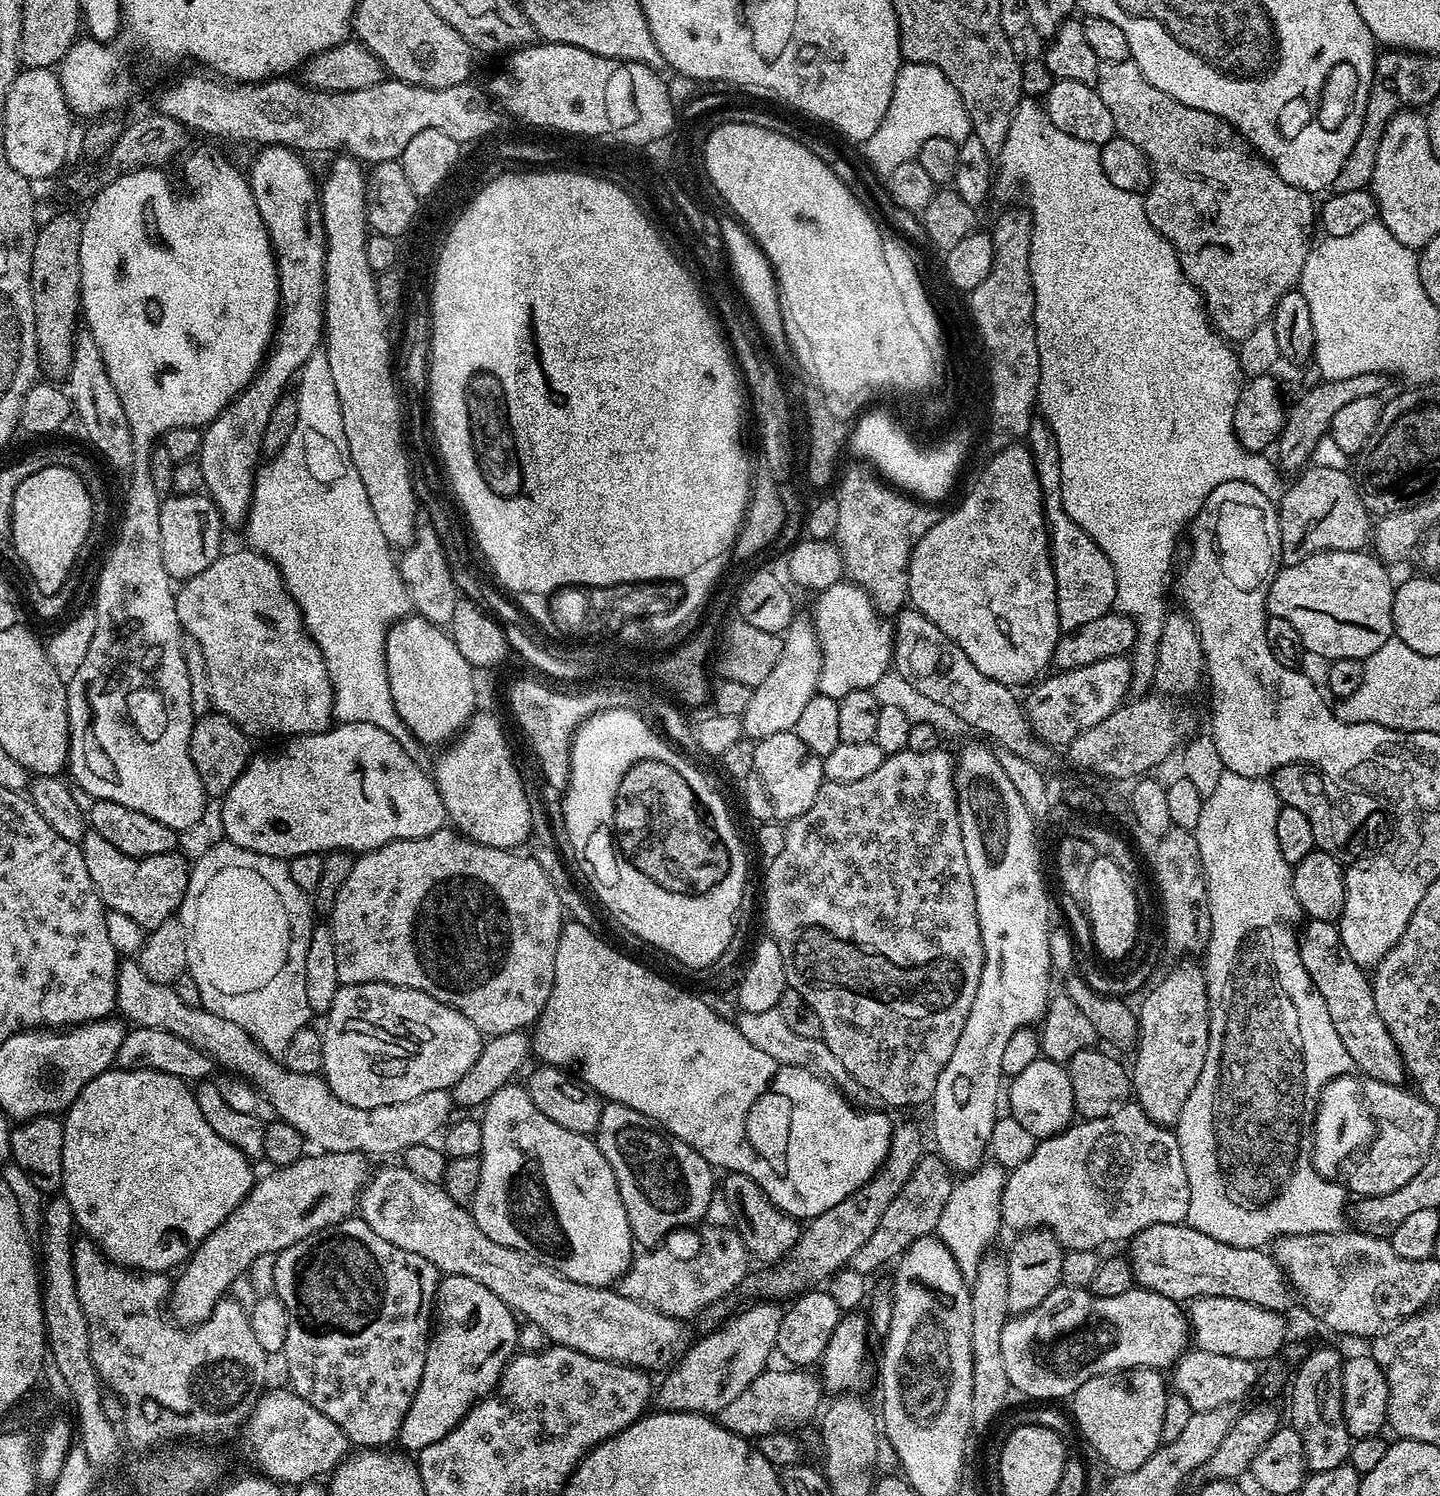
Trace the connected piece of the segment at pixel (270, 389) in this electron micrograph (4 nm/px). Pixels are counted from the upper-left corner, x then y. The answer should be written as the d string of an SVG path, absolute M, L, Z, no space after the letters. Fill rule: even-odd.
M270 144L259 149L260 153L246 168L248 185L254 194L254 206L258 206L258 214L262 214L262 222L268 231L272 243L272 254L276 257L276 273L280 287L280 314L276 325L276 335L264 363L256 372L256 377L238 393L217 416L203 429L200 437L198 459L202 466L204 479L203 491L212 497L216 509L220 511L220 519L225 525L243 525L248 518L252 505L252 488L256 484L258 465L262 460L260 447L262 434L266 430L266 422L270 422L270 413L274 406L285 395L288 383L297 379L306 358L310 358L322 344L324 330L324 263L326 262L326 245L324 243L324 219L320 213L320 193L317 181L312 181L312 172L303 155L294 148L286 148L283 144Z

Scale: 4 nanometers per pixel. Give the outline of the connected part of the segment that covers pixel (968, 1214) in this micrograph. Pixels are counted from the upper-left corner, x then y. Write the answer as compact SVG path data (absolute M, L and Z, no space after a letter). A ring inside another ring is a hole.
M981 1163L980 1167L953 1183L950 1198L946 1198L946 1206L942 1209L942 1218L938 1218L935 1235L948 1247L954 1262L958 1262L958 1270L966 1278L971 1278L978 1270L978 1262L982 1262L982 1258L991 1249L988 1247L995 1242L996 1235L999 1234L1000 1228L1002 1229L1000 1207L1002 1206L1005 1179L1006 1170L1000 1164Z

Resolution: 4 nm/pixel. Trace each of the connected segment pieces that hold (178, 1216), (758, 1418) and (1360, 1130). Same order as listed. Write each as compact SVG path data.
M113 1067L111 1070L95 1076L84 1087L82 1094L78 1094L76 1101L68 1107L67 1112L63 1113L62 1123L64 1141L62 1142L62 1182L60 1187L66 1202L70 1202L70 1210L76 1219L77 1229L91 1240L111 1263L121 1265L129 1270L139 1270L141 1273L167 1273L168 1268L174 1267L173 1269L175 1269L177 1266L183 1265L188 1257L196 1251L201 1240L207 1238L246 1199L248 1191L252 1189L254 1183L252 1168L248 1165L251 1164L249 1157L244 1156L242 1150L238 1150L222 1138L218 1138L218 1134L214 1134L210 1122L206 1122L206 1118L202 1118L202 1110L198 1110L195 1091L178 1076L155 1072L149 1068L134 1070L133 1068Z
M772 1366L762 1374L758 1374L758 1378L754 1378L752 1385L742 1390L742 1394L734 1398L734 1402L722 1406L722 1410L718 1413L718 1423L726 1430L730 1430L730 1434L757 1438L771 1432L795 1429L795 1424L804 1424L812 1415L815 1417L822 1408L821 1377L815 1371L801 1370L796 1366L787 1370L789 1372L779 1372Z
M1349 1074L1332 1079L1323 1087L1316 1104L1312 1125L1312 1165L1320 1174L1333 1179L1344 1162L1375 1139L1375 1121L1365 1106L1363 1083Z

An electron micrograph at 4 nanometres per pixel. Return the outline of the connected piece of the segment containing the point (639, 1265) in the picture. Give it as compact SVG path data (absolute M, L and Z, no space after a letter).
M713 1227L711 1231L708 1245L685 1260L667 1252L664 1246L641 1251L619 1280L619 1292L681 1322L687 1321L687 1316L695 1317L712 1304L731 1297L731 1292L735 1293L748 1276L750 1253L740 1239L740 1233L731 1227Z

